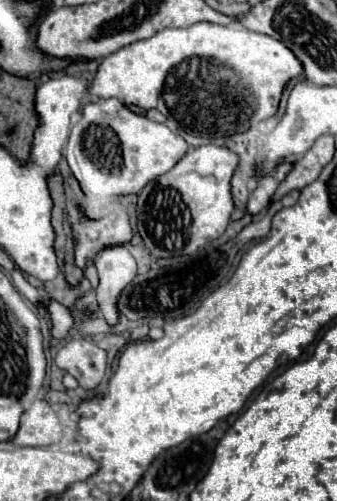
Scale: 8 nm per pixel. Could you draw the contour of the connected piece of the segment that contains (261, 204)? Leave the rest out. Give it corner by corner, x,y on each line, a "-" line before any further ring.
281,162
281,164
275,168
273,174
259,178
257,188
255,188
255,190
251,192
251,196
249,196
249,202
247,202
245,212
251,214
251,216
257,216
257,214
261,214
263,210
267,210
267,208
269,208
269,202
271,202
275,190
277,190
277,186
287,178
287,174
291,172
291,168
293,168
293,162

